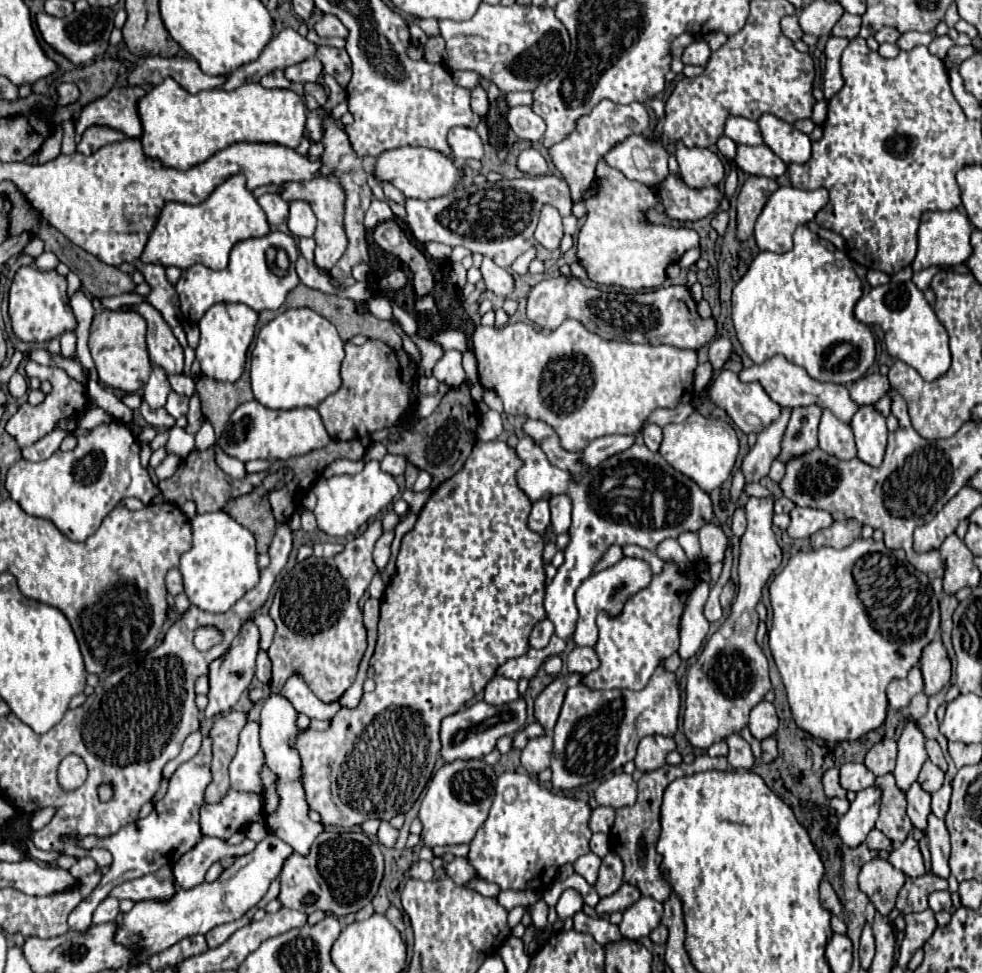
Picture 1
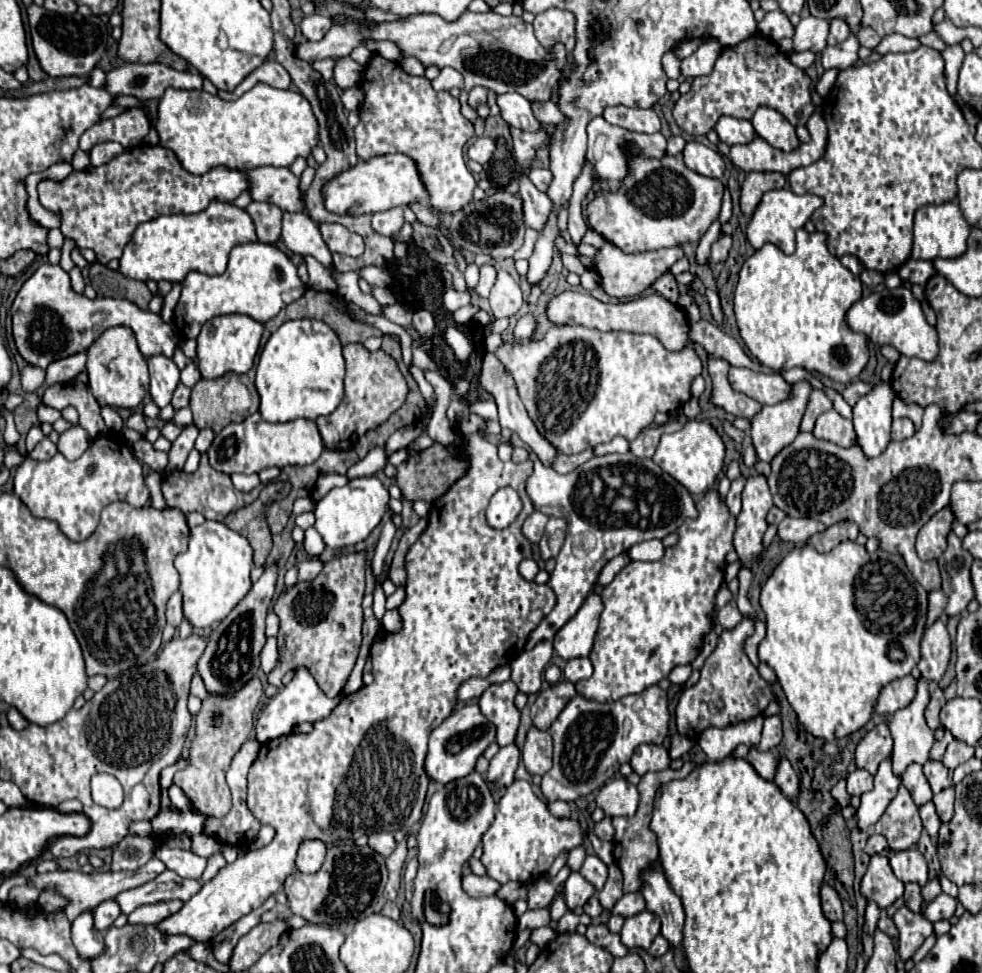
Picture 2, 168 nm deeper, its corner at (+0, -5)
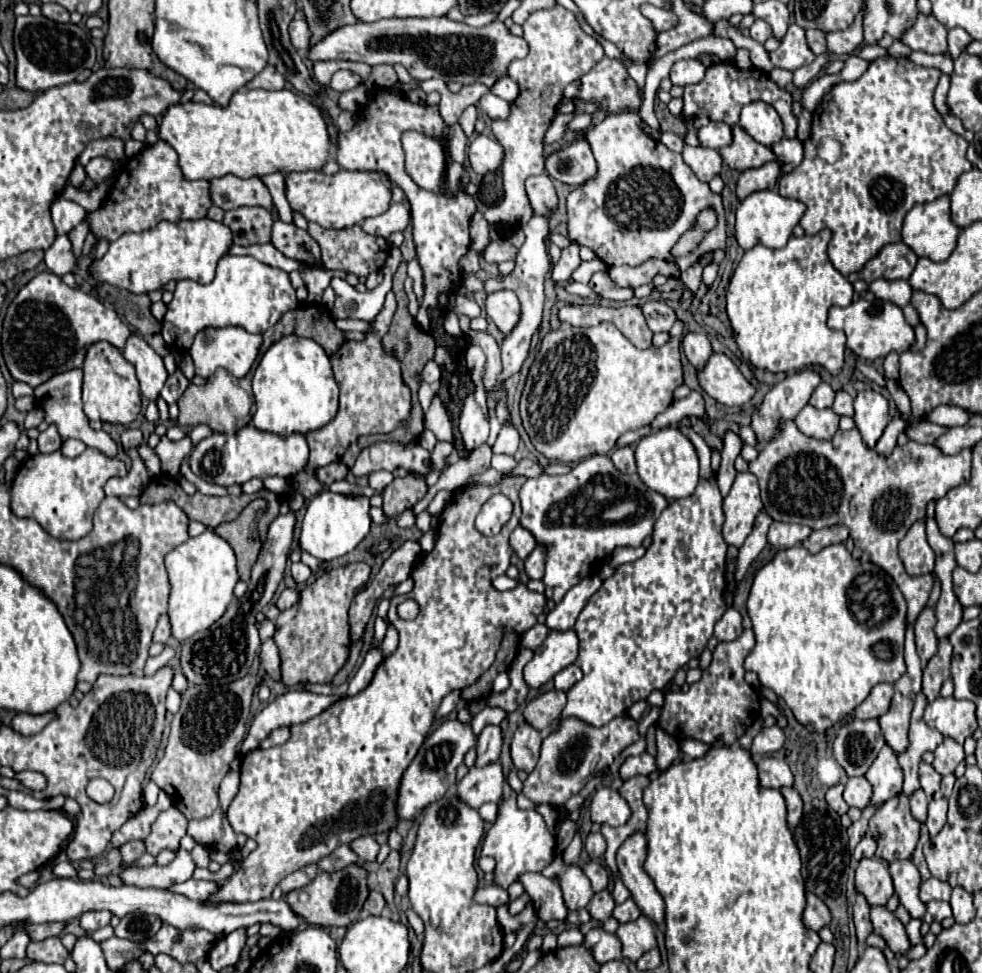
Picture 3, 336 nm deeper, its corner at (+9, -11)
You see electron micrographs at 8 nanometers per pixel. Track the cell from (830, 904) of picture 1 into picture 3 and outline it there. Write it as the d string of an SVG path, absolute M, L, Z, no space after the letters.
M812 892L806 894L806 908L804 908L804 914L802 914L802 922L804 922L806 928L810 928L814 932L818 932L820 928L830 924L830 910Z

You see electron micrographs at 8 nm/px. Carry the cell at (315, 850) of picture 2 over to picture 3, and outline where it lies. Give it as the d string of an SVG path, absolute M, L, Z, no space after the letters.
M308 864L308 866L304 866L304 868L300 868L300 870L292 872L292 874L288 874L280 882L280 888L282 888L284 894L288 894L292 890L298 890L298 888L304 888L306 884L310 884L316 878L316 874L318 874L318 866L316 864Z

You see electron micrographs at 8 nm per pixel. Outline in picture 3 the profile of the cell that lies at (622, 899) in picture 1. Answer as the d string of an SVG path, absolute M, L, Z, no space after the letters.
M628 898L626 902L622 902L622 904L618 904L616 908L614 908L614 918L618 920L618 922L632 922L632 920L636 920L638 916L640 916L642 912L640 912L640 908L636 906L636 902L632 900L632 898Z

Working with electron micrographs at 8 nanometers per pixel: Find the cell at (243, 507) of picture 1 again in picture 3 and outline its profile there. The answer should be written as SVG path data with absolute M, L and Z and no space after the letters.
M254 500L242 510L238 520L232 520L230 524L220 524L214 530L220 538L224 538L234 548L240 580L244 582L250 580L250 570L262 548L262 542L258 538L258 528L256 528L256 514L258 510L262 510L262 506L266 506L264 500Z

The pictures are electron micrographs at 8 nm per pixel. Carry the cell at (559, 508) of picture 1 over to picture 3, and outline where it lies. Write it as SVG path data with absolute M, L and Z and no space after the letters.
M536 546L534 552L526 558L524 570L530 580L542 580L544 576L544 548L542 546Z

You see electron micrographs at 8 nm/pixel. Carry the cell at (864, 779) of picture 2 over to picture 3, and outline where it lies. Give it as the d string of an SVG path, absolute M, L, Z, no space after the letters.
M864 776L848 778L846 790L844 790L844 800L848 806L856 806L856 808L864 810L872 800L872 784Z

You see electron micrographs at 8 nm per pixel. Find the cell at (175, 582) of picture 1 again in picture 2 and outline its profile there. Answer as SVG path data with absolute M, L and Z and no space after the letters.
M175 592L167 602L167 622L173 626L179 626L183 620L183 608L181 608L181 592Z

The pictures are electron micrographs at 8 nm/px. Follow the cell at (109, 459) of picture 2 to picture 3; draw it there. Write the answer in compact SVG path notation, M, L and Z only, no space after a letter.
M86 448L76 458L66 458L66 456L62 456L60 450L50 452L50 454L36 454L36 456L26 458L20 464L20 470L12 484L10 508L18 518L34 518L50 536L54 536L58 540L78 540L92 530L92 516L104 498L104 484L108 482L108 478L126 476L126 472L128 472L126 464L120 458L110 458L96 448Z

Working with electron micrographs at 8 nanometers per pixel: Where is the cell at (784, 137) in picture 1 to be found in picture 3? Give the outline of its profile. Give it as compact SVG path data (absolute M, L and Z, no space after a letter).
M754 100L754 102L746 104L742 108L742 114L740 114L740 122L738 124L756 142L760 142L764 146L772 146L772 144L776 144L776 142L780 142L784 138L782 120L780 120L778 112L770 104L762 102L762 100Z

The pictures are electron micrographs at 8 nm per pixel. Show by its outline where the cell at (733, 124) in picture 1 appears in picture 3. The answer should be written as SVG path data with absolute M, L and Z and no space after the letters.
M708 122L696 134L698 134L700 144L706 148L722 148L722 146L730 144L730 140L732 140L732 130L724 122L716 122L716 124Z

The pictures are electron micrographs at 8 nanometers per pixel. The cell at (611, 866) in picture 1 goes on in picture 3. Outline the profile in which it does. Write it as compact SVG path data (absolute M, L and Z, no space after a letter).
M602 890L602 892L598 892L598 894L590 900L590 904L586 906L586 910L590 912L590 916L592 916L594 920L604 922L604 920L608 920L608 918L612 916L614 906L616 906L616 902L614 902L614 898L610 896L610 890Z

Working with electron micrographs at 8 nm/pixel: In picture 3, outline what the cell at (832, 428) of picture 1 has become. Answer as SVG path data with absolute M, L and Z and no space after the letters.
M804 406L798 416L794 418L798 430L806 436L818 438L818 440L828 440L830 436L834 436L834 432L838 430L838 420L840 416L832 412L832 408L824 408L818 410L814 406Z

